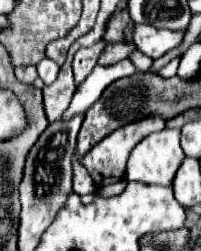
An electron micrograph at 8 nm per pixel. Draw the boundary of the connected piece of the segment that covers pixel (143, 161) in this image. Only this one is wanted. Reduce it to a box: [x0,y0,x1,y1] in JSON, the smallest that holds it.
[126,129,184,187]

